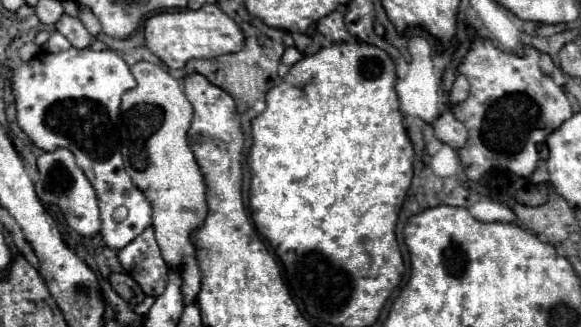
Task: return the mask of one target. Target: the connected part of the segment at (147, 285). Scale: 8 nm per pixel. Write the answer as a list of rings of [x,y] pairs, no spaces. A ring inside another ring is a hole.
[[[153,227],[145,229],[137,239],[121,249],[119,261],[123,269],[141,285],[145,295],[157,297],[165,291],[169,267],[161,257],[159,245],[153,237]]]

